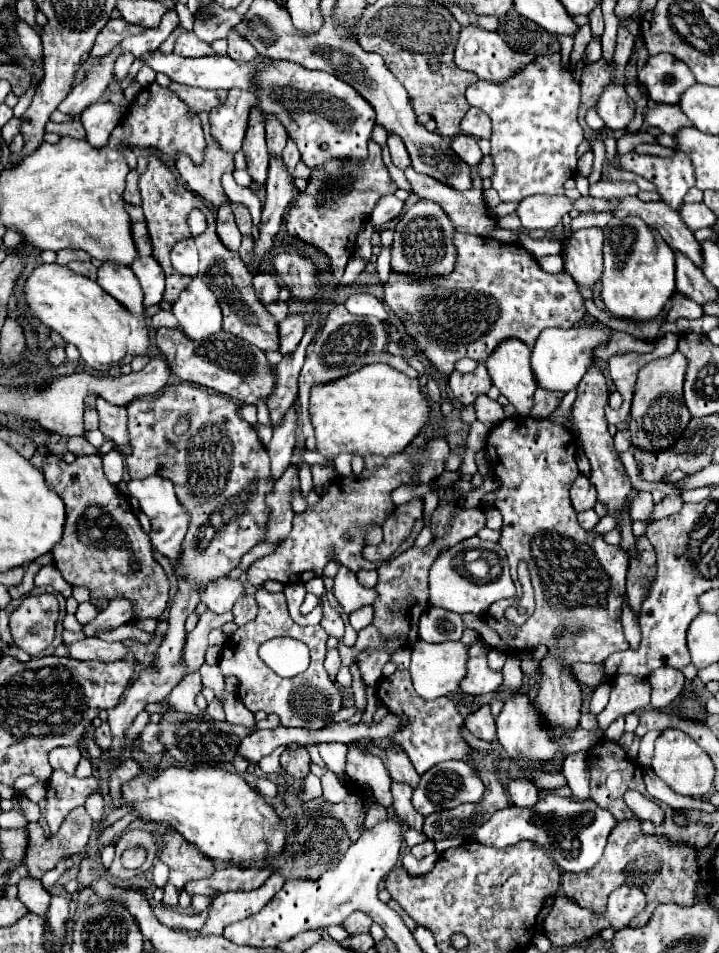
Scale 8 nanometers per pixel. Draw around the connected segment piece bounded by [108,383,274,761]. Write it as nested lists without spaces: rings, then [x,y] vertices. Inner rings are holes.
[[[178,383],[166,387],[166,391],[156,399],[140,397],[126,407],[128,437],[132,445],[132,455],[126,457],[130,477],[136,479],[160,475],[170,479],[180,503],[190,513],[190,527],[178,563],[178,573],[182,575],[182,579],[178,583],[174,605],[170,607],[168,633],[164,635],[162,645],[156,651],[154,663],[142,671],[140,679],[128,687],[120,703],[108,711],[108,725],[112,731],[112,761],[118,761],[120,753],[126,751],[126,731],[134,723],[136,715],[148,703],[162,701],[184,677],[184,623],[186,617],[200,603],[198,587],[204,587],[214,579],[228,575],[234,567],[238,567],[244,553],[262,543],[270,515],[266,495],[274,491],[266,447],[260,443],[254,427],[238,417],[238,405],[234,405],[232,399],[214,391],[206,391],[202,387]],[[184,415],[190,415],[190,429],[186,435],[176,437],[172,427]]]

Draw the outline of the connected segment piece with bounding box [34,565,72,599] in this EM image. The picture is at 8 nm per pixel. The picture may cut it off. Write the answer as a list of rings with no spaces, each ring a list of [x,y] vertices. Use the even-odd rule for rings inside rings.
[[[44,565],[40,569],[40,573],[36,575],[34,583],[36,583],[36,587],[40,587],[40,585],[52,585],[54,591],[58,591],[66,599],[72,595],[72,587],[68,587],[68,583],[64,583],[60,571],[56,571],[54,565]]]

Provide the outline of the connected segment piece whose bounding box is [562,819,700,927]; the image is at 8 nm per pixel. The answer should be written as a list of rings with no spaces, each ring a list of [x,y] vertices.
[[[628,819],[628,821],[620,821],[616,831],[612,831],[612,835],[608,837],[608,845],[604,849],[602,861],[588,873],[564,873],[562,889],[580,907],[586,907],[602,915],[606,911],[606,899],[614,889],[622,885],[640,887],[646,895],[646,909],[644,913],[636,915],[628,923],[628,927],[640,927],[650,919],[652,909],[658,903],[674,901],[686,907],[692,905],[698,879],[700,879],[698,851],[692,845],[670,843],[668,837],[664,835],[648,835],[642,831],[640,821]]]

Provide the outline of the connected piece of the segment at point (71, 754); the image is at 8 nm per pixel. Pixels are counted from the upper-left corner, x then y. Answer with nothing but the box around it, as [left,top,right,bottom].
[48,745,80,775]

